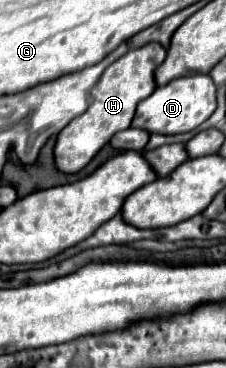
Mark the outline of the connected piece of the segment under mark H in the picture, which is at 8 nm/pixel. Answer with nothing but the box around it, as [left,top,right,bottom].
[54,42,166,174]

